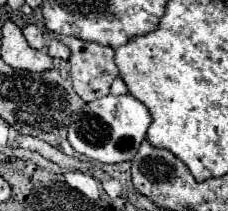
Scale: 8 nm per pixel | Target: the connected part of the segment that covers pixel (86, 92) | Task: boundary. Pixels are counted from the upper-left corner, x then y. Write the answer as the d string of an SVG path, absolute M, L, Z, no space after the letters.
M43 30L43 32L49 38L55 38L65 46L69 46L73 88L85 102L91 102L109 94L109 86L117 78L115 50L111 46L85 42L85 40L55 34L49 30Z

